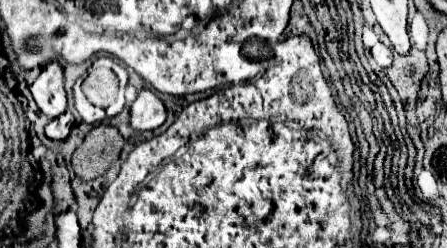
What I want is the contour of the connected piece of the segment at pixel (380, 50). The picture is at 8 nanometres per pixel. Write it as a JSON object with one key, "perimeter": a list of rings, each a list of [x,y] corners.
{"perimeter":[[[377,42],[377,44],[371,48],[371,56],[373,56],[373,60],[375,60],[377,64],[381,64],[381,66],[391,64],[391,60],[393,60],[391,50],[389,50],[383,42]]]}

